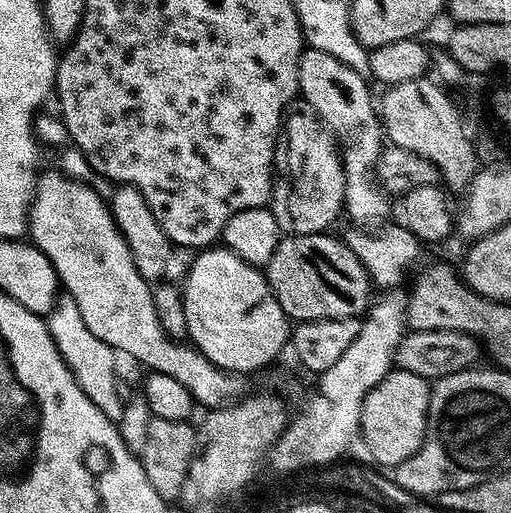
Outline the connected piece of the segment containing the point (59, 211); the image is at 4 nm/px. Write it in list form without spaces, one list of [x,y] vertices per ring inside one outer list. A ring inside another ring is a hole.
[[[57,170],[47,175],[39,174],[34,185],[34,199],[30,203],[30,222],[28,235],[35,247],[46,254],[48,261],[58,274],[59,284],[72,301],[76,301],[76,309],[80,309],[80,317],[84,317],[84,325],[100,337],[115,352],[131,355],[138,363],[146,366],[147,372],[168,373],[168,377],[176,377],[188,393],[192,393],[195,404],[202,409],[225,407],[231,401],[238,401],[247,394],[243,376],[220,369],[208,361],[197,347],[186,341],[170,338],[160,325],[160,317],[156,317],[156,305],[152,305],[152,287],[140,273],[136,273],[136,265],[132,261],[132,253],[114,223],[107,200],[92,190],[88,183],[80,179],[68,179]]]

